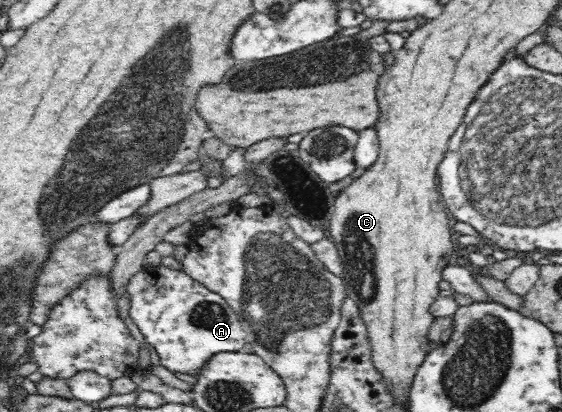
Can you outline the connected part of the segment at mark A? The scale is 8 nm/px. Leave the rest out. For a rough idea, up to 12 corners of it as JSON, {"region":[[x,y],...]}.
{"region":[[162,264],[131,276],[129,317],[195,383],[246,330],[221,295]]}

